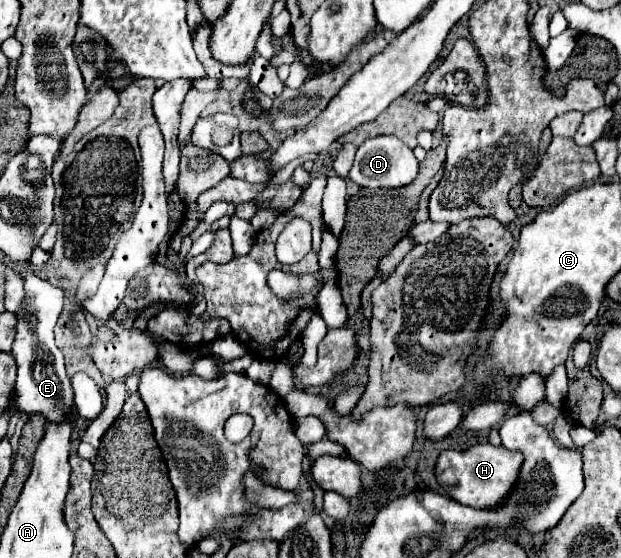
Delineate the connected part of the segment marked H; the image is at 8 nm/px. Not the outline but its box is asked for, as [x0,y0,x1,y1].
[435,443,523,509]

